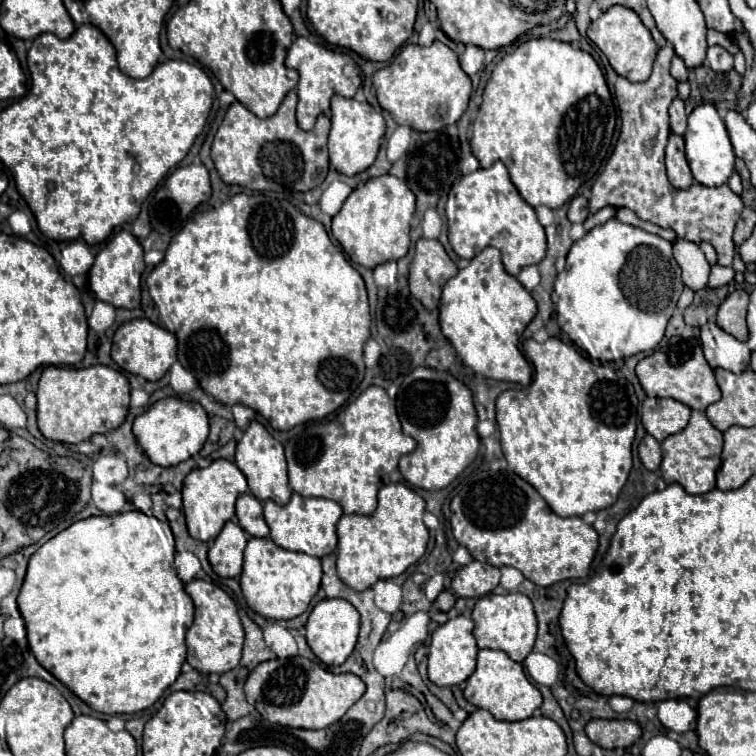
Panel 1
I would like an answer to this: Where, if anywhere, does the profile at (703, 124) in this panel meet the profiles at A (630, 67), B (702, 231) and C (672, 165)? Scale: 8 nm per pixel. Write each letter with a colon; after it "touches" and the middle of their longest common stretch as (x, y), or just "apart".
A: apart
B: touches (709, 186)
C: touches (687, 160)

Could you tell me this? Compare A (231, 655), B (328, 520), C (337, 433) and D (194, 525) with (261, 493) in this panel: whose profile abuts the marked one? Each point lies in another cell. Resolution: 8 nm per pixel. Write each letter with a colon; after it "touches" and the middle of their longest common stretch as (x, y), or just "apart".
A: apart
B: touches (280, 504)
C: touches (287, 469)
D: touches (242, 474)

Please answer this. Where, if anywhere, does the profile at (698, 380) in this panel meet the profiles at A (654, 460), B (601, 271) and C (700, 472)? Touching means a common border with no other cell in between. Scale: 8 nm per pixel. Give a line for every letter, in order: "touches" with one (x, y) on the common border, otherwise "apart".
A: apart
B: touches (657, 346)
C: touches (698, 410)

